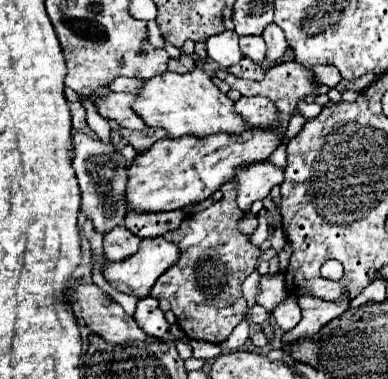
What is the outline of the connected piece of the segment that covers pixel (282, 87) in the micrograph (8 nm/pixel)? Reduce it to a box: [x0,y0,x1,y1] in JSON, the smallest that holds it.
[220,60,314,114]

